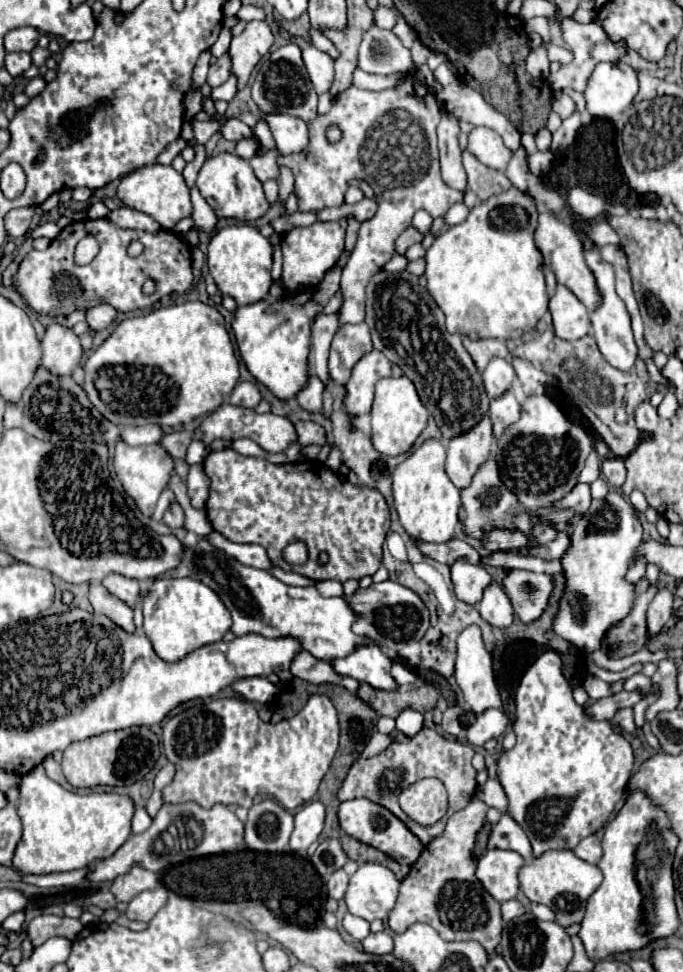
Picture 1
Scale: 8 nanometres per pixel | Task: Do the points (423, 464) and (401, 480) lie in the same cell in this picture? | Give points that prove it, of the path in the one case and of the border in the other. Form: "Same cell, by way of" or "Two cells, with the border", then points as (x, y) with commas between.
Same cell, by way of (415, 478)

